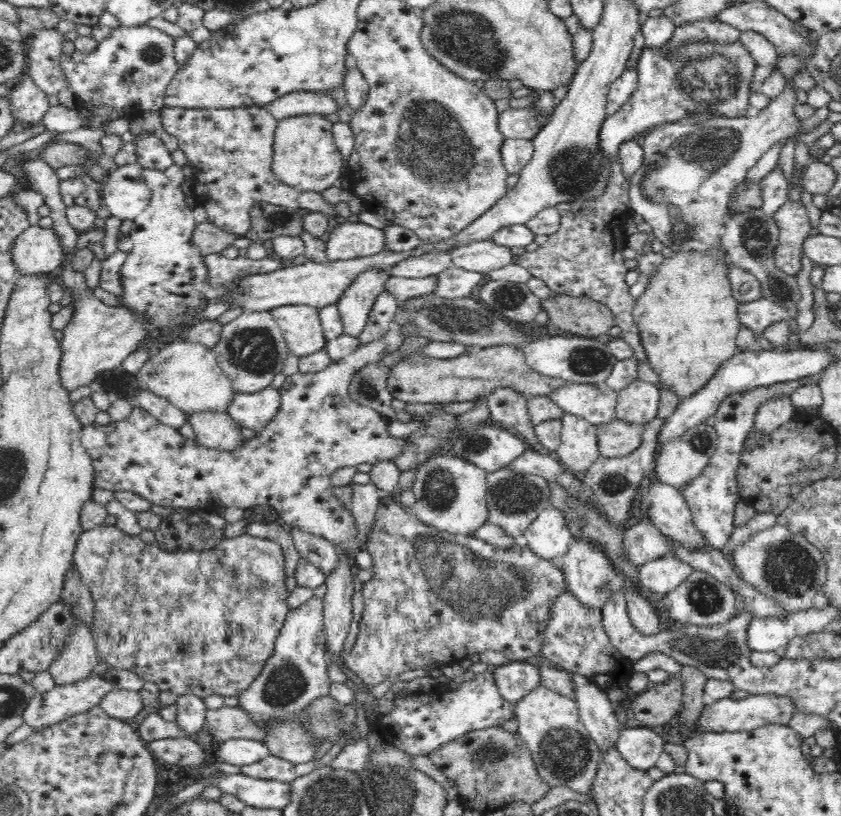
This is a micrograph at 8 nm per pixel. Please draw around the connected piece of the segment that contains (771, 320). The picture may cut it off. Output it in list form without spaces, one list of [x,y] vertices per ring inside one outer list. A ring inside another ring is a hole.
[[[767,298],[752,300],[752,303],[739,304],[739,318],[741,324],[754,331],[754,334],[762,334],[772,324],[799,318],[799,308],[787,308],[774,303]]]

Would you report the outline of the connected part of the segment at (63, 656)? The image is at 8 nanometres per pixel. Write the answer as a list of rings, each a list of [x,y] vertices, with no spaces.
[[[74,616],[74,626],[66,638],[66,647],[49,669],[56,687],[87,680],[94,675],[94,667],[98,664],[94,635],[84,622]]]

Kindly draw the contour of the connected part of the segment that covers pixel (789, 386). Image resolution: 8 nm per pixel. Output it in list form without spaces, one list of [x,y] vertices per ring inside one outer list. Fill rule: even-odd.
[[[820,373],[805,376],[803,379],[769,384],[746,392],[731,394],[722,400],[717,408],[714,427],[718,433],[718,446],[716,446],[715,456],[712,456],[710,463],[698,478],[694,478],[688,486],[684,486],[680,490],[680,495],[682,495],[686,506],[690,507],[690,511],[692,511],[694,526],[700,529],[698,533],[704,535],[706,541],[715,549],[724,550],[735,527],[733,519],[735,506],[738,501],[742,500],[738,494],[738,485],[736,485],[736,472],[741,462],[742,445],[747,440],[748,432],[753,430],[755,424],[756,410],[768,398],[791,396],[796,388],[808,384],[808,382],[818,384]]]

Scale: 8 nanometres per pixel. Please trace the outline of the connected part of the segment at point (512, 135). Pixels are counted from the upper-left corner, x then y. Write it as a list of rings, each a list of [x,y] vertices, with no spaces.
[[[511,107],[499,114],[498,124],[501,133],[509,139],[533,139],[542,128],[540,121],[546,123],[545,115],[538,119],[534,115],[534,107],[512,109]]]

